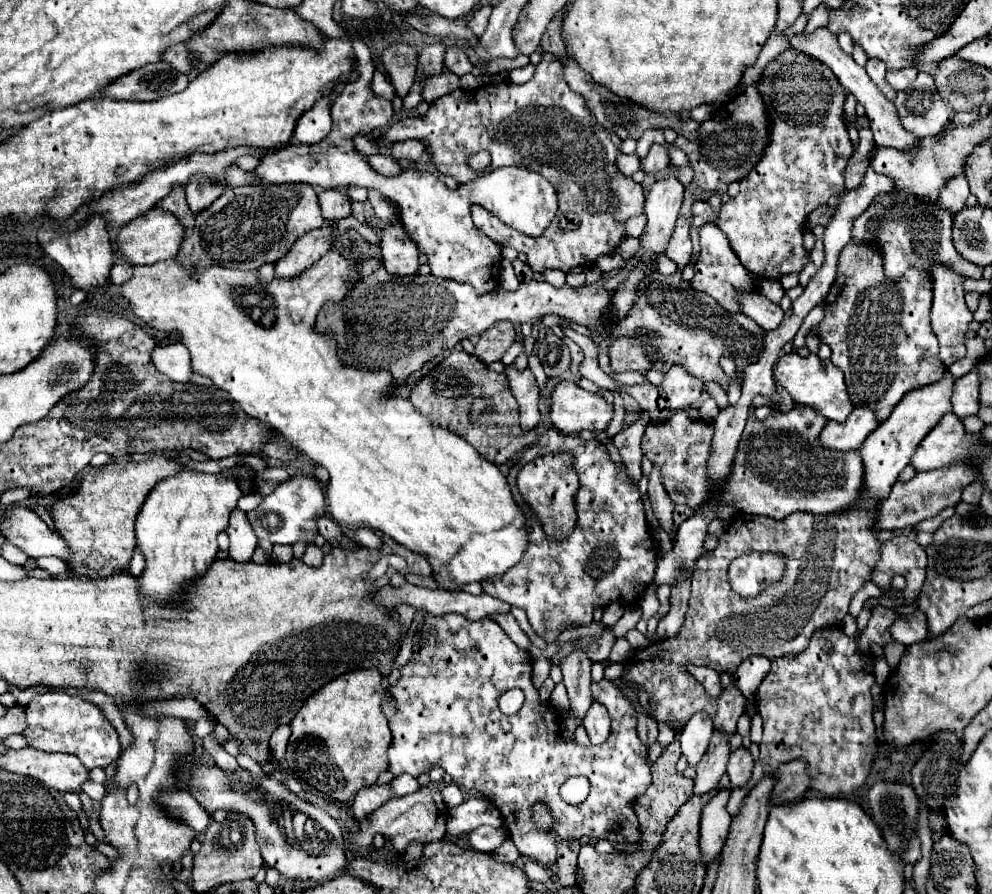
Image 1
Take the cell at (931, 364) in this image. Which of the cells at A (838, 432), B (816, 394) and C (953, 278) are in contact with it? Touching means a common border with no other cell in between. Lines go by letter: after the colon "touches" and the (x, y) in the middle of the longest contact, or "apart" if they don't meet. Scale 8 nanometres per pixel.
A: touches (870, 411)
B: touches (843, 380)
C: touches (931, 327)

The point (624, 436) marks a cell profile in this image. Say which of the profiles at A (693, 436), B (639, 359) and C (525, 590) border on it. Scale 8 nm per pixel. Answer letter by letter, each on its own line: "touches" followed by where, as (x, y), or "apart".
A: touches (642, 436)
B: apart
C: touches (628, 473)

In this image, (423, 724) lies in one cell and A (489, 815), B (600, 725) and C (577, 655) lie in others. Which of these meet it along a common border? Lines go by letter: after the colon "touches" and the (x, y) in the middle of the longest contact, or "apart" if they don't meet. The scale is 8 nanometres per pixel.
A: touches (493, 806)
B: touches (610, 722)
C: touches (590, 692)

